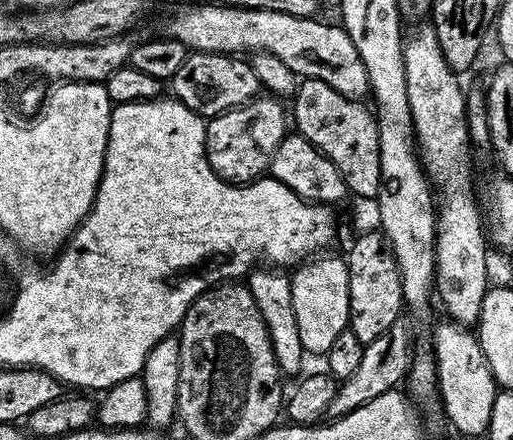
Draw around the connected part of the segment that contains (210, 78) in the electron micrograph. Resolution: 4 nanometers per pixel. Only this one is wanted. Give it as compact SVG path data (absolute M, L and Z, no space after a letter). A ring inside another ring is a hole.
M190 51L187 59L171 78L172 96L185 104L185 108L208 119L218 113L226 113L237 105L245 105L262 92L259 75L255 75L248 60L238 59L228 53L199 53Z

